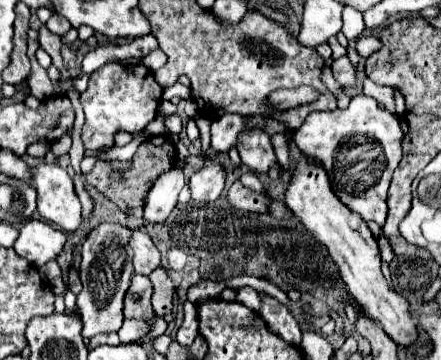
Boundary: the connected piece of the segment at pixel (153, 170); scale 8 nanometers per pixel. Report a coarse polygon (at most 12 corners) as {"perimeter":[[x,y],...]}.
{"perimeter":[[167,134],[145,140],[121,180],[99,160],[85,180],[125,214],[143,216],[147,192],[171,170]]}

